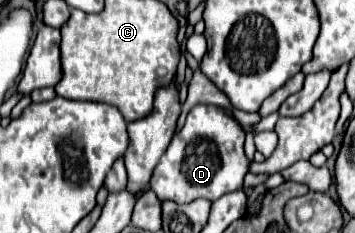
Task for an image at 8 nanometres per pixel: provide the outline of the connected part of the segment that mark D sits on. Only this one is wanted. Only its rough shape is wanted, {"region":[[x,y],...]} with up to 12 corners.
{"region":[[195,104],[153,170],[161,200],[243,188],[245,132]]}

